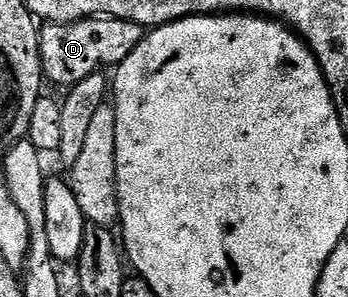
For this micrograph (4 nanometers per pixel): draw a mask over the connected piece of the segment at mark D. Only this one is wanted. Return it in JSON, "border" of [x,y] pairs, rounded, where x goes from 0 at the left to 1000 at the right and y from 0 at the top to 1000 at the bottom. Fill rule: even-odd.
{"border":[[[270,54],[253,67],[218,67],[210,81],[132,77],[118,98],[115,189],[126,266],[152,283],[207,290],[239,276],[261,249],[333,232],[399,155],[420,98],[374,67],[328,54]]]}

